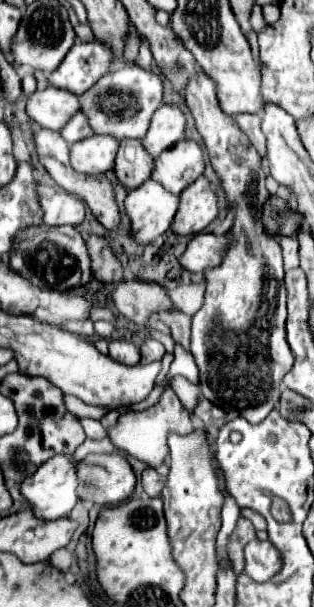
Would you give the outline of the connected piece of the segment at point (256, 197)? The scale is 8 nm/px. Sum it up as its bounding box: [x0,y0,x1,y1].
[185,68,293,424]

